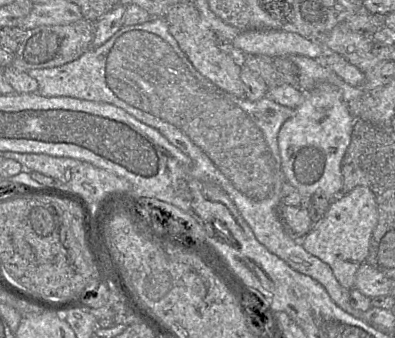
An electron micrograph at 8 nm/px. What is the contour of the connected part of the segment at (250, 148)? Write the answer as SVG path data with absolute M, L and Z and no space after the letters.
M152 17L143 24L123 26L103 45L88 49L72 62L54 68L32 69L27 73L38 82L37 93L43 97L71 97L108 103L158 130L172 145L191 158L191 175L194 178L217 184L229 195L260 244L294 271L322 285L343 311L366 322L362 319L362 312L350 305L349 289L337 282L327 264L306 252L300 240L287 235L278 219L277 207L285 178L281 170L277 137L281 126L294 115L294 109L268 97L250 101L218 88L196 70L170 33L166 20L159 17Z

